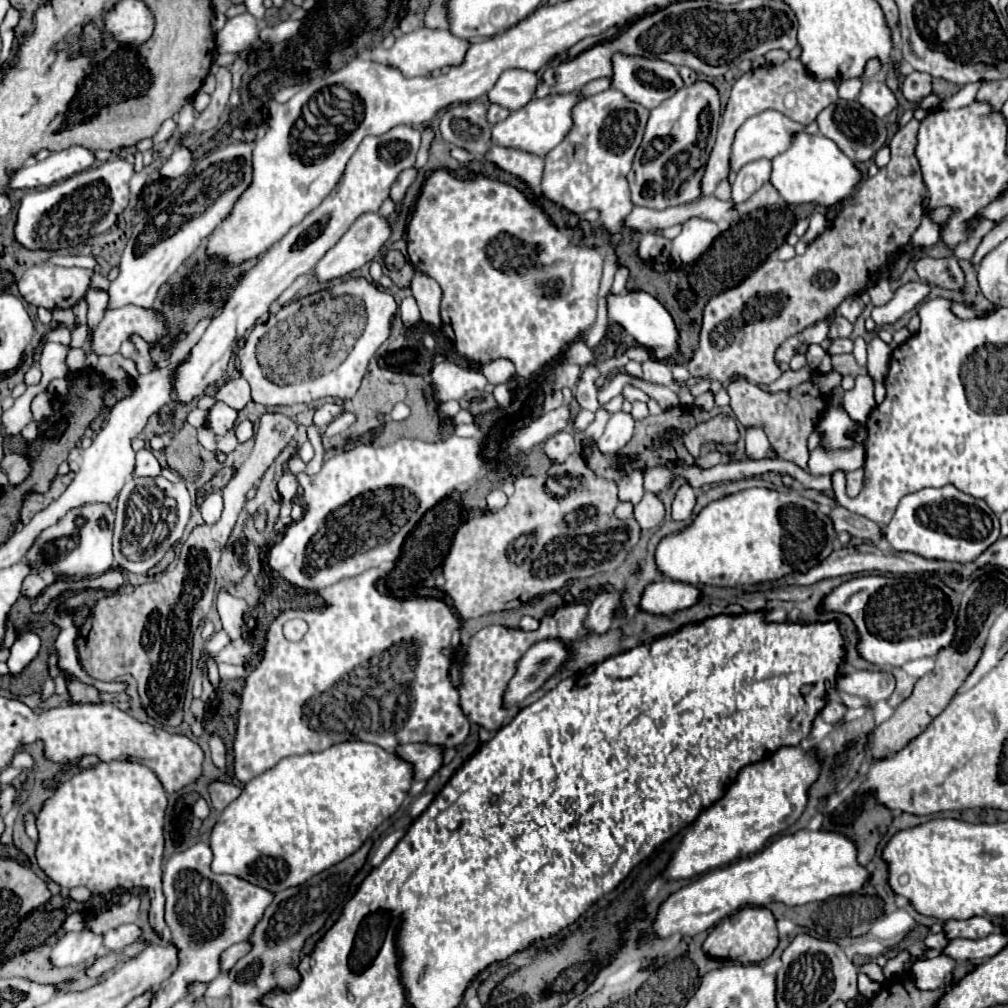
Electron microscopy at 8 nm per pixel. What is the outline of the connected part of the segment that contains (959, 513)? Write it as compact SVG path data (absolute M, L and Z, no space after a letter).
M954 485L926 487L902 497L892 521L882 529L882 539L896 551L916 553L926 559L972 561L1000 539L1000 521L984 499L966 495Z

